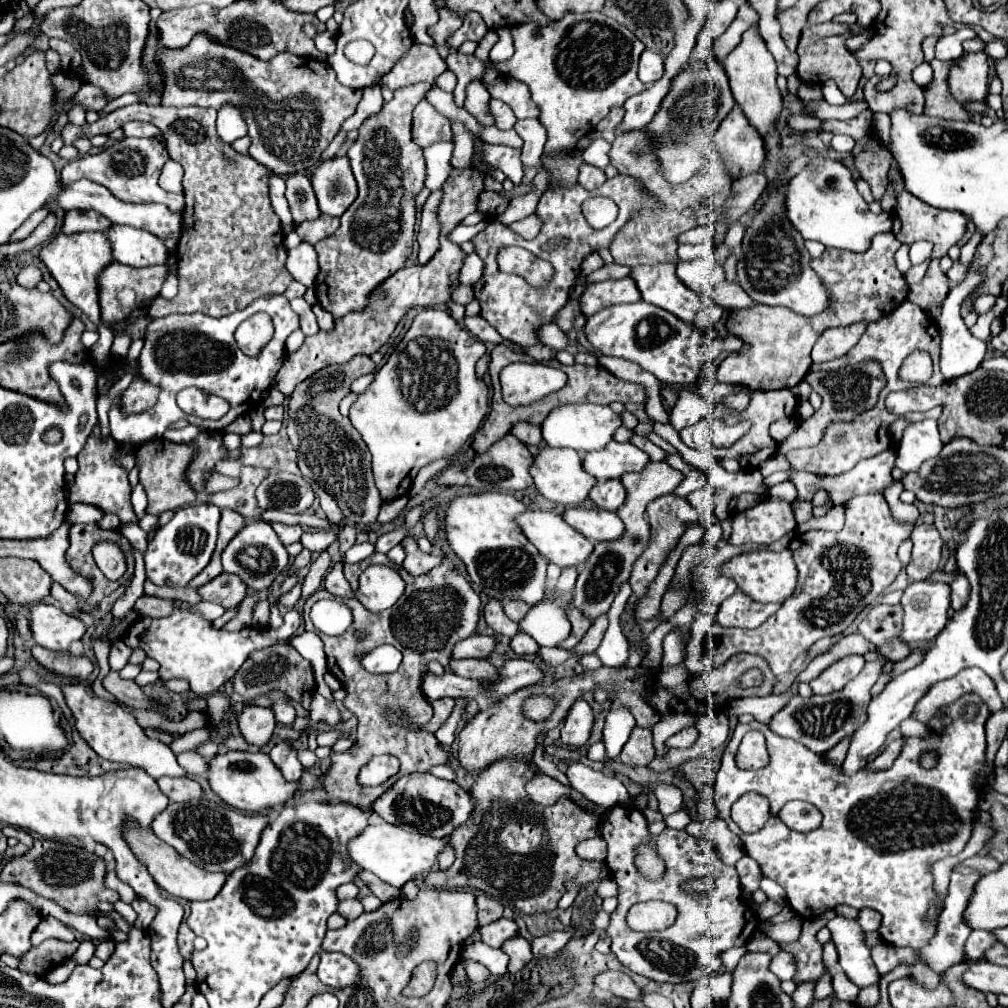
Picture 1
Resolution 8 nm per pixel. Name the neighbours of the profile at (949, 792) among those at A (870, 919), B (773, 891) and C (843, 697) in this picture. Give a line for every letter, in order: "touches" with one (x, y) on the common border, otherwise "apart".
A: touches (876, 911)
B: touches (778, 885)
C: touches (793, 740)

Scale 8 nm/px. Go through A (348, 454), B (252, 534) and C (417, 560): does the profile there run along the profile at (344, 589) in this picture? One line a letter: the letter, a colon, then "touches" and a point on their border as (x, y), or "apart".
A: apart
B: apart
C: apart

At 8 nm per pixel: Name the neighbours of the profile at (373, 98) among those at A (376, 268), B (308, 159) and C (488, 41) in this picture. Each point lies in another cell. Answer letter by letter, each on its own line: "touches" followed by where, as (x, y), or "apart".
A: touches (371, 115)
B: touches (354, 112)
C: apart

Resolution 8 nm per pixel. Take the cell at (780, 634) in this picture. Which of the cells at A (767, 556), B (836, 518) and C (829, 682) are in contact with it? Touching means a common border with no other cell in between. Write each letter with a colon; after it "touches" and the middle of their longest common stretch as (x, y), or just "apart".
A: touches (797, 574)
B: touches (825, 529)
C: apart

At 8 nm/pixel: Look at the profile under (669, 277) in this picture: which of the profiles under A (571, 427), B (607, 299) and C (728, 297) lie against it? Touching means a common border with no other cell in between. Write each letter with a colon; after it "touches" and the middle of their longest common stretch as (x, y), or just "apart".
A: apart
B: touches (636, 286)
C: touches (686, 285)

